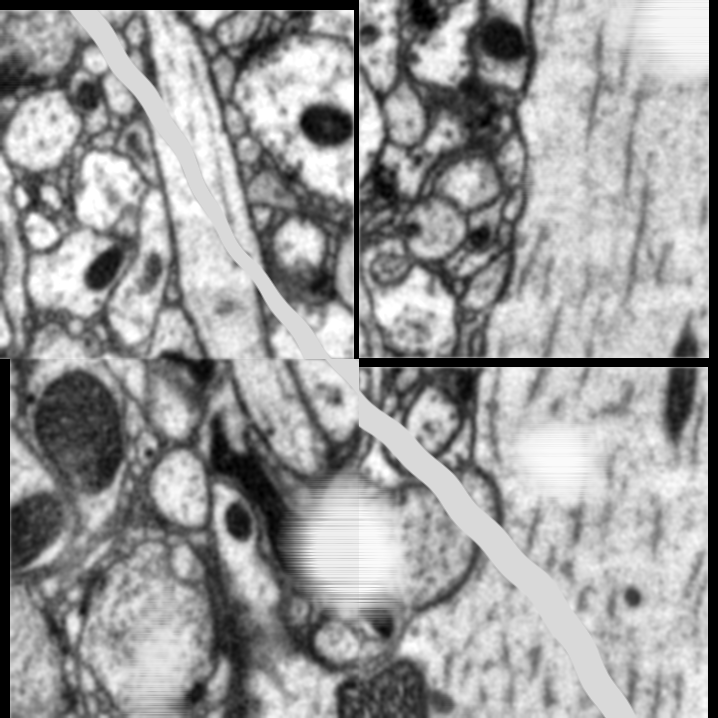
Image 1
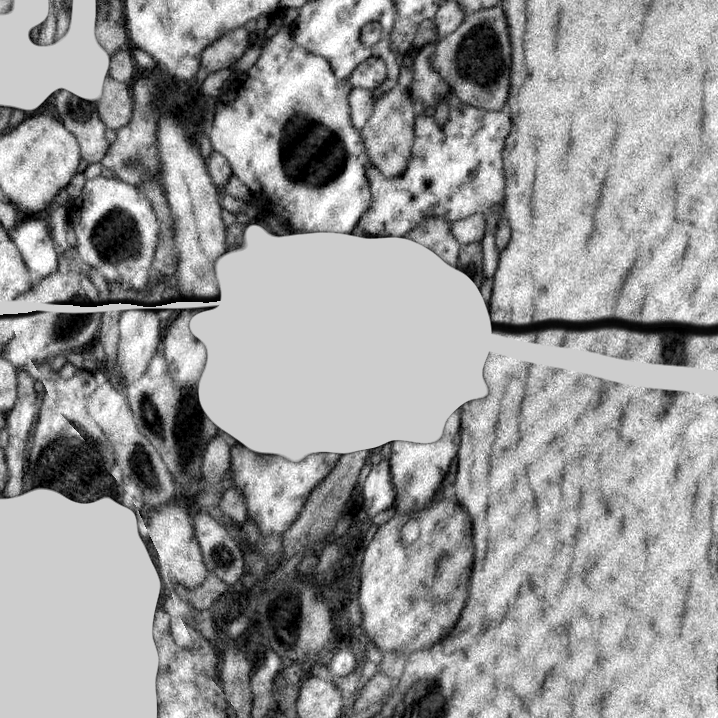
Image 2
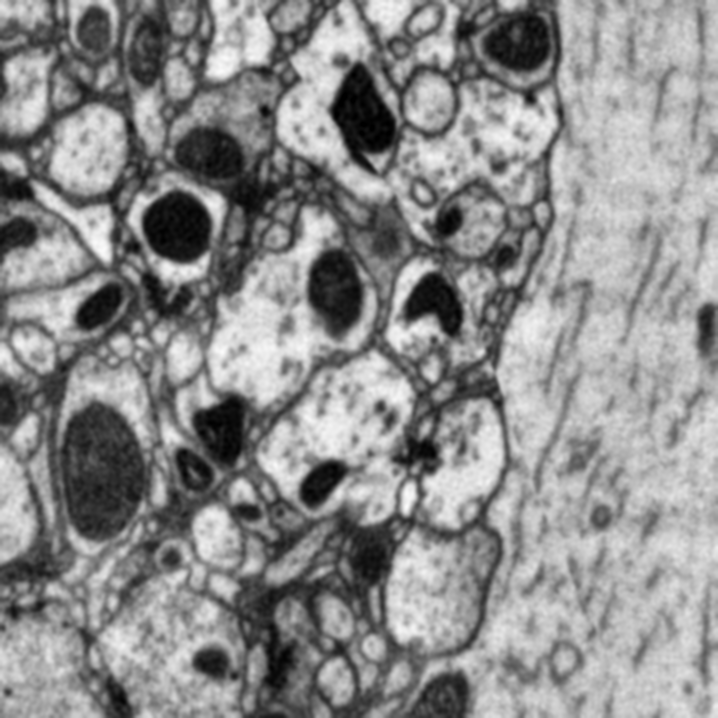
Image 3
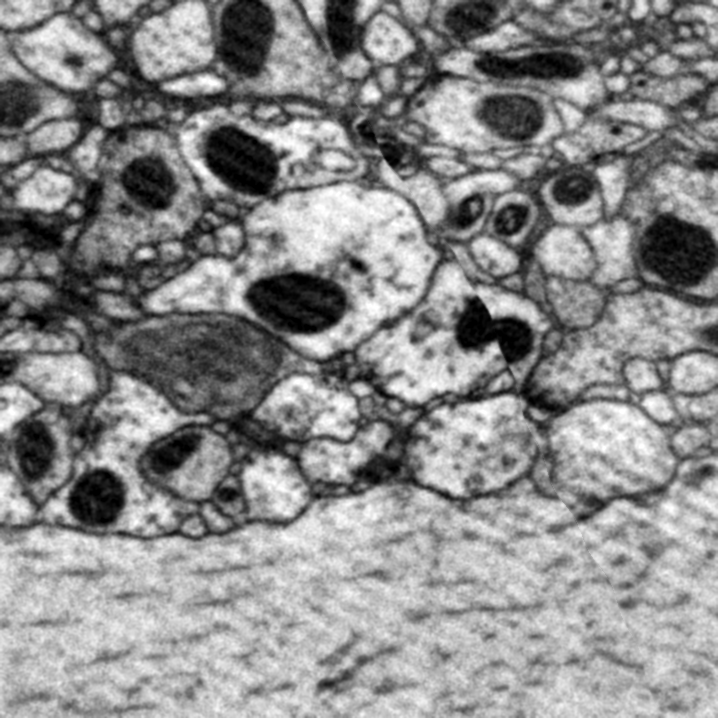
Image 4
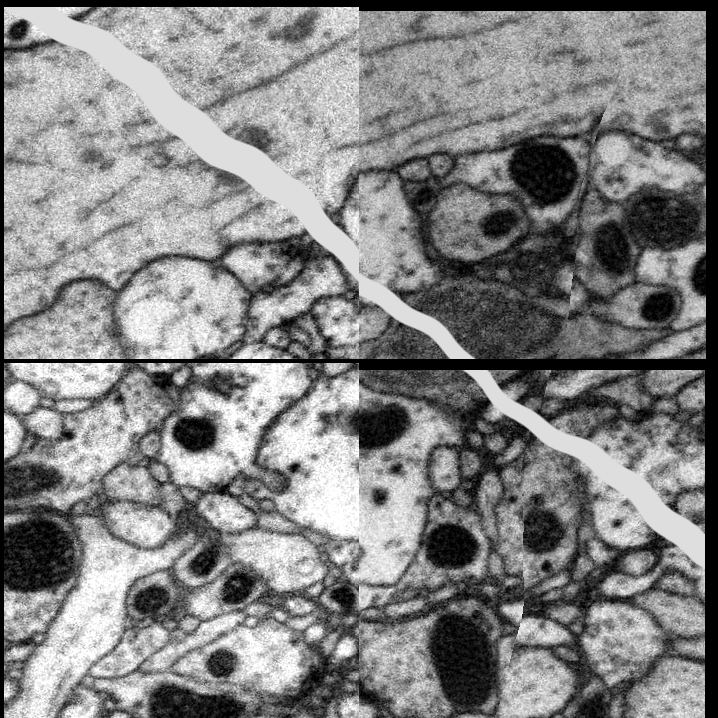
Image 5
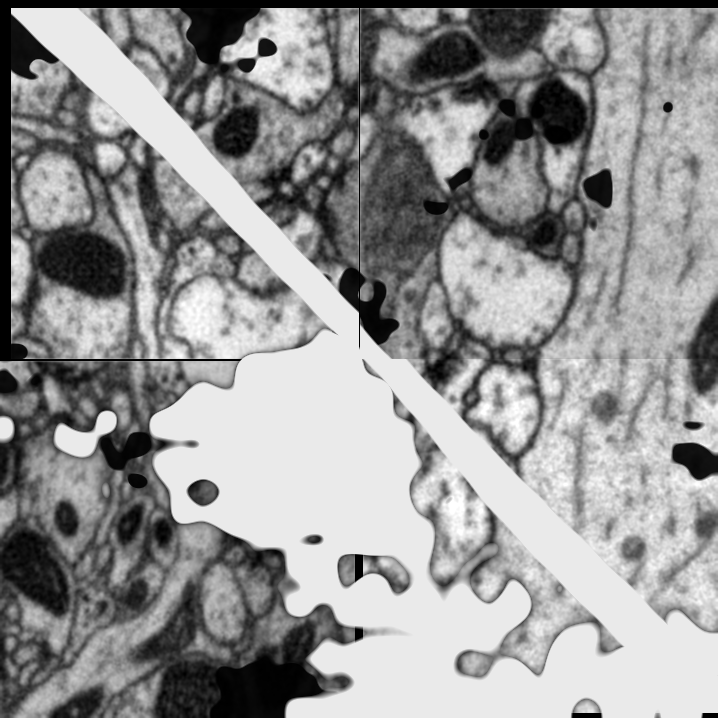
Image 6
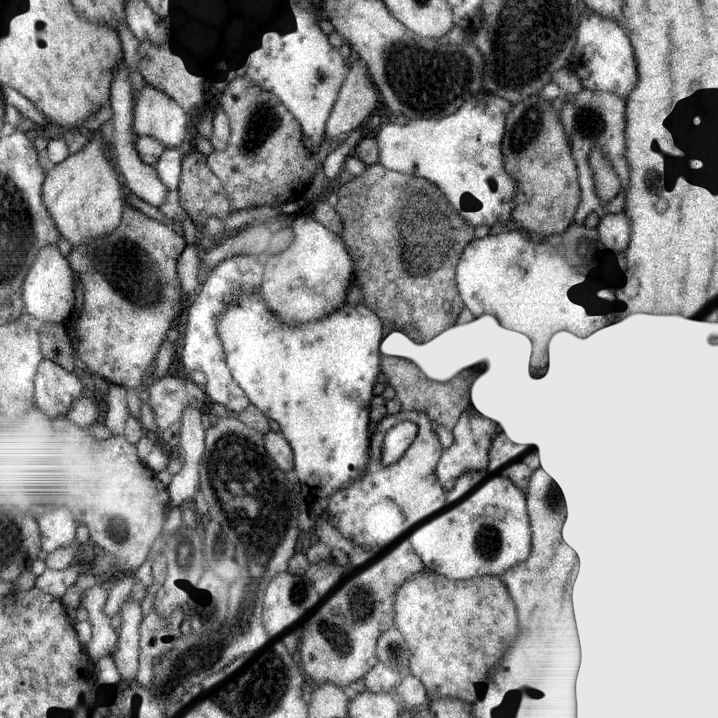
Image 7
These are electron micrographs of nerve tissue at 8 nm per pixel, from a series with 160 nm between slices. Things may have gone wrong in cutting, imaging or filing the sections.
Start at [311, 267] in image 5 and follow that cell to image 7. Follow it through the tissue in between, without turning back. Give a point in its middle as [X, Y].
[474, 432]

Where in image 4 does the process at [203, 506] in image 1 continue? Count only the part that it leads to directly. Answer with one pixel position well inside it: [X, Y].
[565, 253]

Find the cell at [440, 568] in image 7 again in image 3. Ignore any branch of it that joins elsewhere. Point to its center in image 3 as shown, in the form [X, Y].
[465, 457]

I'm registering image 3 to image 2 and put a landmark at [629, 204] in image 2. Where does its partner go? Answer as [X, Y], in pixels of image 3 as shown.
[672, 199]

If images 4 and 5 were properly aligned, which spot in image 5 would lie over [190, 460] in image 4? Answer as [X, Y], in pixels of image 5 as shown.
[459, 231]

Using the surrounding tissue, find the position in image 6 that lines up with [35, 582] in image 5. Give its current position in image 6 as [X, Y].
[163, 696]

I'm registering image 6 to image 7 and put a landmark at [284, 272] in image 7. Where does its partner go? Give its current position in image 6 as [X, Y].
[249, 278]

